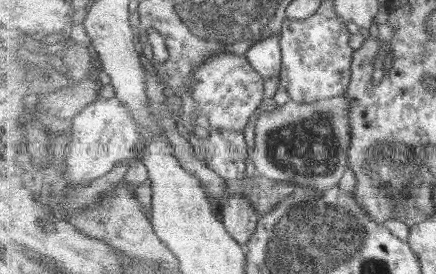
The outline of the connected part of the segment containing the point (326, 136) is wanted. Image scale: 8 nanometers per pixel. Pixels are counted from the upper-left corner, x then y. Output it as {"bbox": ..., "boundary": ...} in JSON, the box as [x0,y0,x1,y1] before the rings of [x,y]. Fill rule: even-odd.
{"bbox":[251,93,351,190],"boundary":[[[349,93],[333,96],[317,102],[301,103],[291,99],[283,106],[276,106],[271,112],[265,112],[255,122],[254,147],[251,157],[254,167],[265,177],[286,182],[299,181],[302,188],[331,190],[337,186],[345,169],[349,166],[351,149],[351,100]]]}

